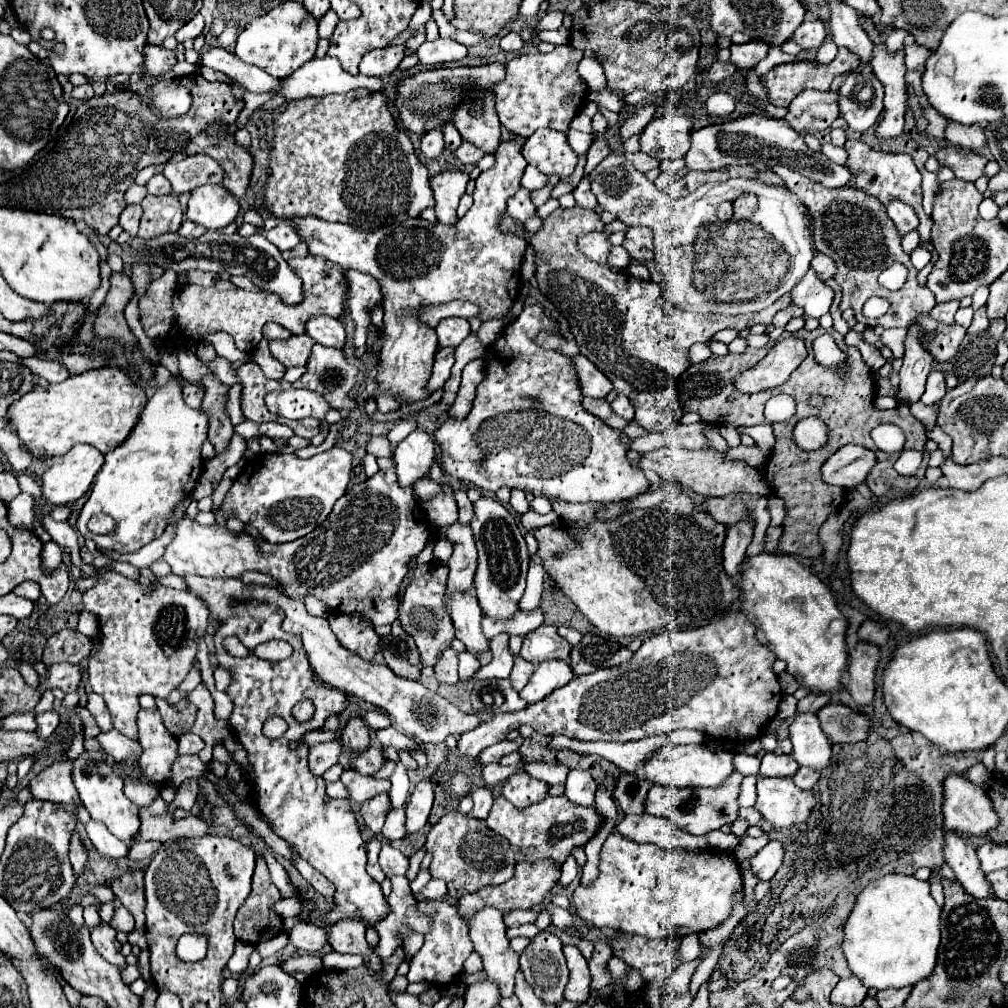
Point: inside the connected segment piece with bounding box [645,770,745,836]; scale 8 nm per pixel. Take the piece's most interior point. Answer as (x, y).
(696, 810)

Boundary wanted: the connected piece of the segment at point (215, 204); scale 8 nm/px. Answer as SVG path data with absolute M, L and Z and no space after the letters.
M205 184L191 190L187 202L187 218L209 230L225 228L235 220L239 202L229 190L219 184Z

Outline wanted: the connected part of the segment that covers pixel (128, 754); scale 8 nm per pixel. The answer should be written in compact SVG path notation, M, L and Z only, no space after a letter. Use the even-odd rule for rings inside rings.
M116 729L100 733L97 738L99 738L103 750L115 760L127 760L127 758L139 758L141 756L139 742L127 738Z

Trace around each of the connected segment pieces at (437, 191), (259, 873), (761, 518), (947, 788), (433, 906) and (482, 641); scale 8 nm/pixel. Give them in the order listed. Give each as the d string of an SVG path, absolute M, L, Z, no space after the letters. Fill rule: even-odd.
M447 170L439 172L429 178L433 196L435 196L435 212L437 220L441 224L455 224L457 222L457 206L459 198L465 194L465 186L469 182L469 176L459 170Z
M257 856L255 874L251 882L251 894L247 896L245 904L237 910L233 930L237 940L255 944L259 942L259 936L273 936L279 934L281 918L271 912L271 904L275 904L281 898L279 890L271 882L267 864L261 856Z
M737 492L737 496L727 494L727 496L719 496L719 498L705 498L703 510L725 526L735 524L741 518L755 518L757 524L755 524L753 539L746 551L745 560L763 550L765 530L769 526L767 498L763 498L759 494L745 494L745 492L739 494ZM745 512L751 512L751 514L745 514Z
M949 774L943 780L943 828L973 836L987 834L999 822L987 794L965 776Z
M419 900L417 908L421 914L431 916L433 924L431 924L431 930L425 934L425 942L423 942L421 950L413 956L413 960L409 964L407 978L429 980L437 986L447 988L457 982L457 978L463 972L463 962L473 952L473 942L469 942L469 934L467 934L469 928L465 926L465 920L459 916L457 904L449 904L447 900L437 900L437 902Z
M457 592L457 594L445 594L445 610L447 614L451 616L453 620L453 626L455 626L455 638L459 638L465 646L467 646L467 652L483 652L489 648L489 640L483 636L481 632L481 608L477 604L477 598L475 594L469 594L469 592Z

